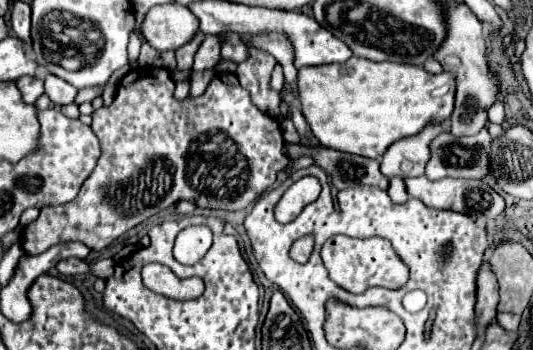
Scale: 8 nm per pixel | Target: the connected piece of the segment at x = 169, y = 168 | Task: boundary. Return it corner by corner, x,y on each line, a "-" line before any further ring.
147,66
147,68
137,68
137,70
131,70
119,84
117,88
117,94
111,102
111,106
103,106
99,110
93,112
93,124
91,128
95,130
95,134
99,136
101,140
101,158
97,160
97,166
95,170
89,174
89,178
83,182
79,194
75,196
75,200
67,202
67,204
59,204
59,206
47,206
41,210
39,218
35,222
31,222
29,226
25,226
23,234
21,234
21,244
23,244
23,250
29,254
29,256
37,256
41,252
45,252
47,248
51,248
53,244
59,244
59,242
83,242
87,244
91,250
103,250
107,248
115,238
119,238
121,234
125,234
127,230
131,230
133,226
141,224
143,220
147,220
149,216
165,210
167,206
175,204
175,202
181,202
181,200
191,200
195,202
197,206
201,208
219,208
219,210
243,210
247,208
259,194
263,194
267,188
273,186
275,178
277,178
277,172
283,170
287,164
289,164
289,158
285,154
285,142
283,142
283,132
281,132
281,126
279,126
279,120
261,112
249,98
249,92
239,84
237,76
235,74
229,74
229,72
219,72
211,84
207,86
207,90
197,96
197,98
191,98
187,96
185,100
175,100
173,98
173,90
175,90
175,82
171,80
169,72
165,68
155,68
155,66

